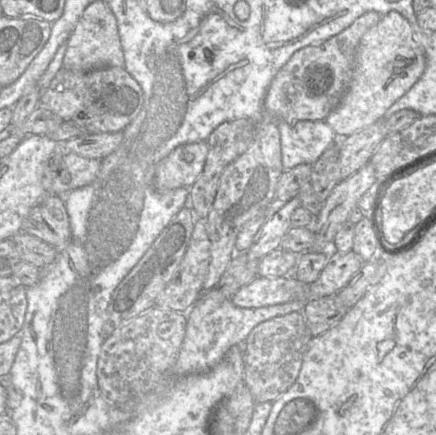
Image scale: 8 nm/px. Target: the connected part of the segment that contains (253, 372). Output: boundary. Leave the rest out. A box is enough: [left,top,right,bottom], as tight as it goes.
[243,311,312,403]

